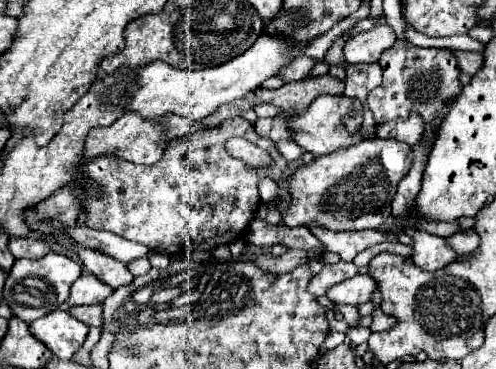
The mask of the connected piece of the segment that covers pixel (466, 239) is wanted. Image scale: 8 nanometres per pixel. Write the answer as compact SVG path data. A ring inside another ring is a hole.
M462 230L454 236L448 238L450 246L454 246L454 250L458 254L472 254L478 248L478 234L474 232L474 242L472 242L472 230Z

